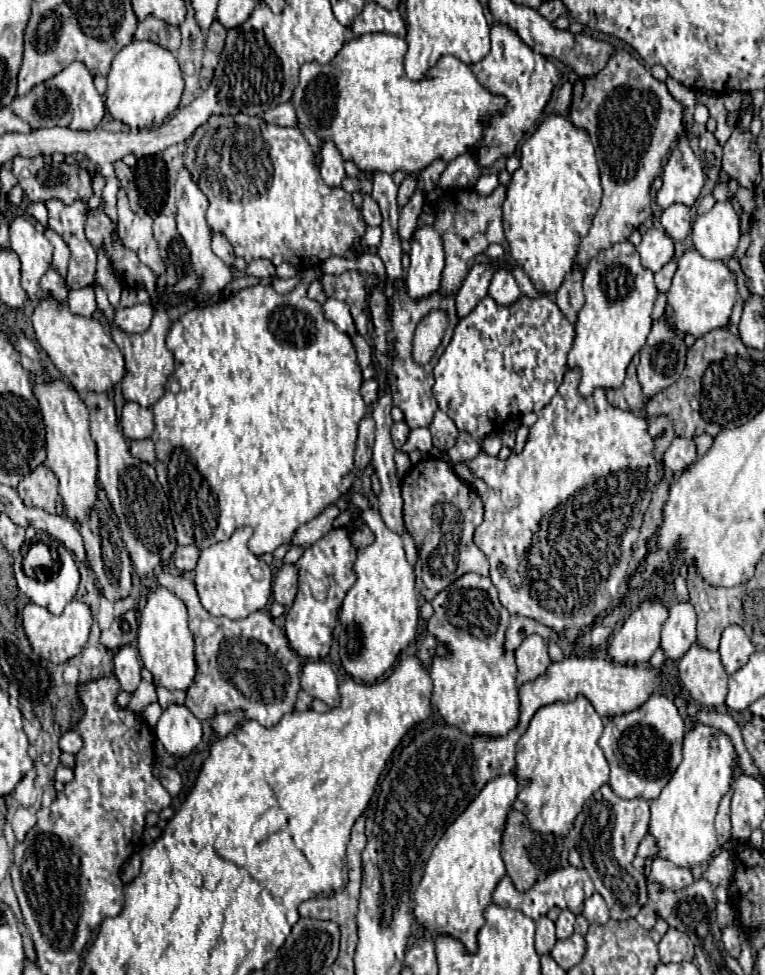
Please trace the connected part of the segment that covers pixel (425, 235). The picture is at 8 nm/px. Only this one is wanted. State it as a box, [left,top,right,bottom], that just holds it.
[406,225,444,301]

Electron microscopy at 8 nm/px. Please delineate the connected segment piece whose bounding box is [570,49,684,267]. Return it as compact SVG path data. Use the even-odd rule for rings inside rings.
M616 49L600 73L574 83L570 121L590 135L604 189L602 205L588 235L580 241L576 257L576 263L586 267L598 251L626 241L650 217L652 179L660 175L672 145L684 135L682 105L668 93L666 83L656 81L646 71L636 55Z

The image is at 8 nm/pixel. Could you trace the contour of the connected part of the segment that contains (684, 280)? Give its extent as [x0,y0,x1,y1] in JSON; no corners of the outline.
[666,249,738,339]

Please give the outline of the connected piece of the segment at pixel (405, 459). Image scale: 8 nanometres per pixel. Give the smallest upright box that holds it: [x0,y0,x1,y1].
[394,450,412,478]

